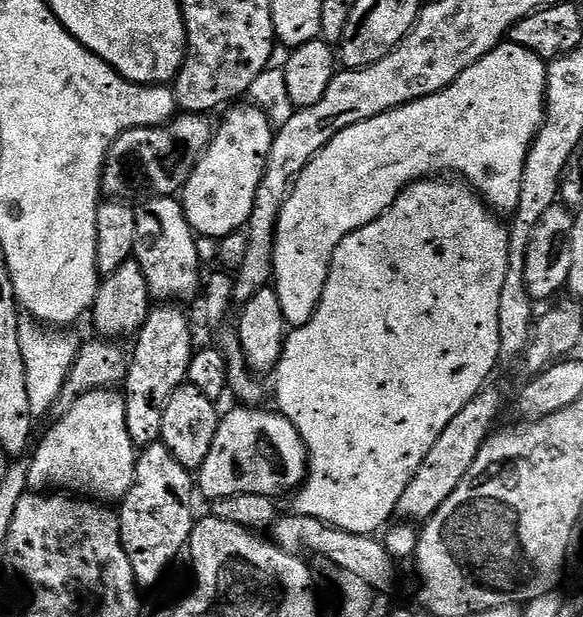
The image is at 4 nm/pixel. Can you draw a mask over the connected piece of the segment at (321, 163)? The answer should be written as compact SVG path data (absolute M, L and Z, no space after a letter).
M503 42L468 66L468 70L461 72L444 90L388 110L376 118L356 122L356 126L348 126L348 130L340 130L340 134L336 134L336 138L304 166L280 210L274 239L272 287L280 298L287 325L306 324L312 318L324 294L324 282L336 246L340 246L345 236L360 230L360 226L368 226L368 222L380 218L380 214L384 214L384 210L388 210L388 206L392 206L399 194L415 180L453 173L469 184L495 213L514 213L516 202L520 202L524 162L546 115L547 67L547 61L532 54L532 50L524 50L524 46L513 42Z

